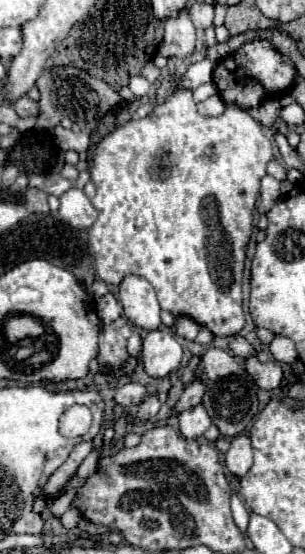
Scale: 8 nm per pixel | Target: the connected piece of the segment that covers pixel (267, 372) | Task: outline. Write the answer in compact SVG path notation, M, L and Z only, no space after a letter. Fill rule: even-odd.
M249 357L245 361L247 365L247 373L253 377L253 381L261 387L261 389L275 389L281 385L281 379L283 379L283 371L281 371L281 365L275 361L275 363L259 363L257 357Z

